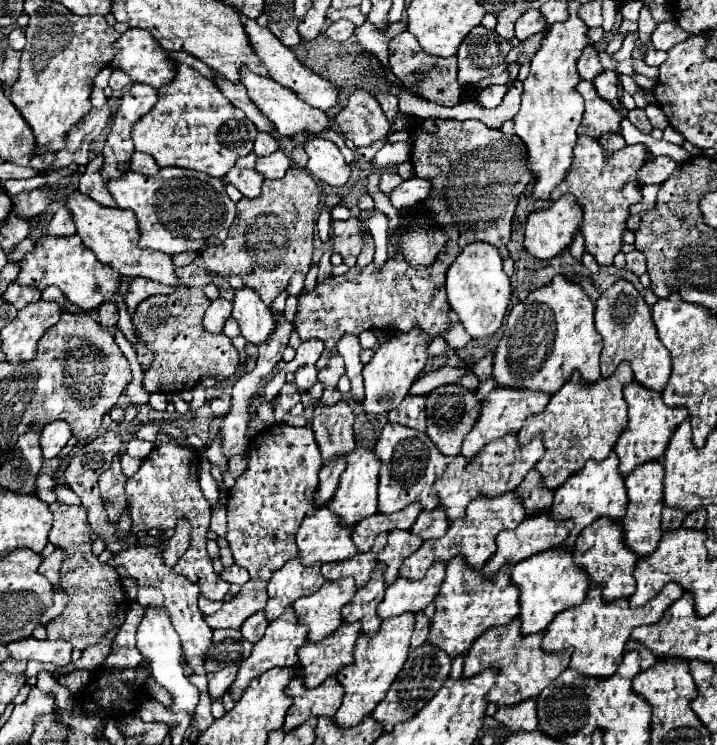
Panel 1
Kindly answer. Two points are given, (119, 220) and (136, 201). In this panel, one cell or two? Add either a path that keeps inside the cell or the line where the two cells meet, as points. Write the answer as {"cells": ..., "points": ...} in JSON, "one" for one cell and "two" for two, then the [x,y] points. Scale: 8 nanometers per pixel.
{"cells":"two","points":[[116,206],[135,213],[140,233],[138,240],[140,248],[162,251],[172,256]]}

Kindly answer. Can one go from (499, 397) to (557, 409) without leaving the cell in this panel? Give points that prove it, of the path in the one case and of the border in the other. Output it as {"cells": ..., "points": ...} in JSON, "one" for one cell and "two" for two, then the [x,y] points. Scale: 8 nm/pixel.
{"cells":"two","points":[[518,432],[530,416],[545,410],[552,396]]}

